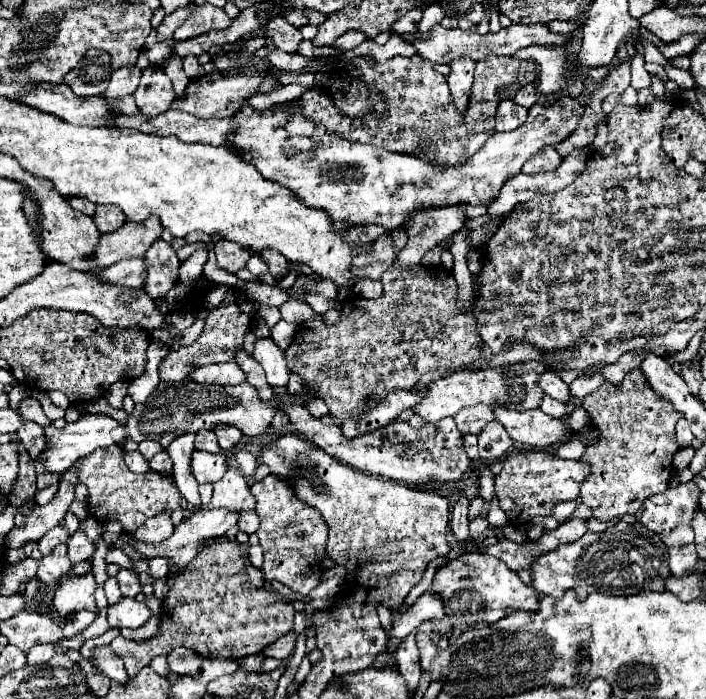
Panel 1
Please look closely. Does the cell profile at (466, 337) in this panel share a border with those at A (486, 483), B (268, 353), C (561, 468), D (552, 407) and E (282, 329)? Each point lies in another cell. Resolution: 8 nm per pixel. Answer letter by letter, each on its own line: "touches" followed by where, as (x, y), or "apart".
A: apart
B: touches (286, 361)
C: apart
D: apart
E: touches (293, 337)

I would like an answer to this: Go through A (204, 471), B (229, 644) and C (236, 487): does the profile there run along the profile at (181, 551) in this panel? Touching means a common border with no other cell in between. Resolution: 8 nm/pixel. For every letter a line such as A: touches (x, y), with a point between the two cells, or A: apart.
A: apart
B: touches (198, 553)
C: touches (221, 508)

